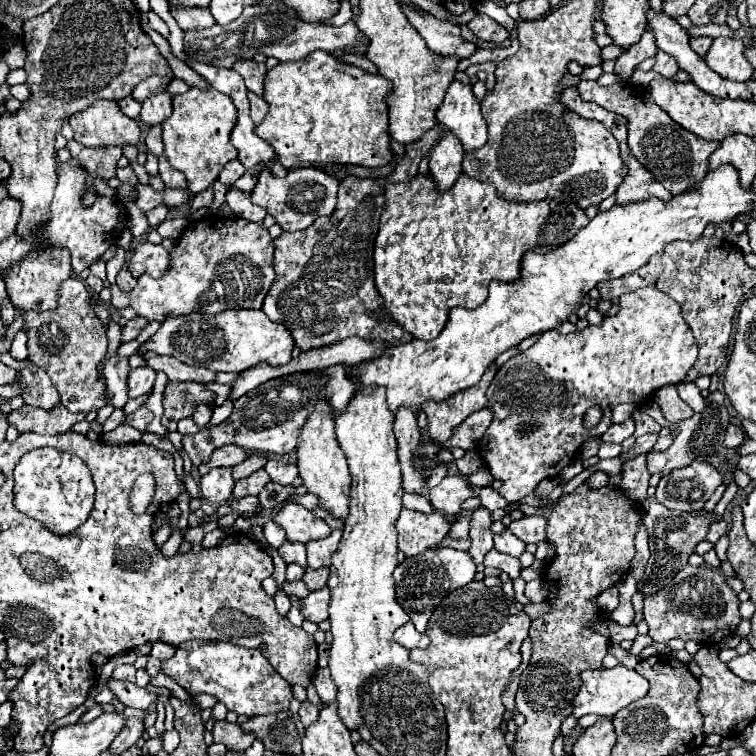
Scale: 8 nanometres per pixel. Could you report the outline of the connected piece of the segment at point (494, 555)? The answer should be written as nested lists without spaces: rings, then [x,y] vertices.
[[[495,548],[485,554],[485,562],[483,564],[491,566],[491,568],[497,568],[501,572],[507,572],[513,580],[519,578],[519,572],[521,572],[521,564],[519,564],[517,558],[509,556],[509,554],[503,554],[503,552],[497,552]]]

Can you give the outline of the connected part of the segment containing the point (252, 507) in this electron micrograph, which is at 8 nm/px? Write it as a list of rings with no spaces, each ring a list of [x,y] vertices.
[[[245,496],[241,500],[233,498],[229,500],[229,506],[239,512],[239,514],[249,514],[249,512],[257,512],[259,510],[259,498],[257,496]]]

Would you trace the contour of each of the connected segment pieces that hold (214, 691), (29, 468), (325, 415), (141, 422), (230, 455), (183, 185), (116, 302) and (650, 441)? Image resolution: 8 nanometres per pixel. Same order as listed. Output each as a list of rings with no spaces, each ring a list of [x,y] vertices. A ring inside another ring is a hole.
[[[191,640],[189,644],[181,644],[177,652],[163,662],[163,672],[189,694],[211,694],[217,702],[225,704],[227,710],[247,718],[289,710],[289,702],[293,700],[291,686],[259,650],[247,650],[229,642]]]
[[[55,448],[31,450],[25,456],[21,456],[13,474],[15,474],[15,506],[27,516],[41,520],[49,532],[57,536],[67,536],[75,532],[81,524],[85,524],[85,520],[89,518],[89,512],[93,508],[95,486],[89,468],[77,456],[59,452]]]
[[[327,404],[315,408],[315,414],[309,416],[305,428],[301,428],[301,444],[297,448],[297,466],[299,476],[303,478],[303,486],[309,494],[319,498],[319,508],[327,510],[337,520],[347,520],[349,516],[349,488],[351,476],[345,464],[345,454],[337,448],[337,438],[333,430],[333,414]]]
[[[141,406],[141,408],[139,408],[139,410],[135,410],[133,414],[129,414],[125,422],[127,422],[127,424],[131,424],[133,428],[137,428],[137,430],[141,430],[141,432],[143,432],[143,430],[147,428],[147,424],[149,424],[153,418],[155,418],[155,414],[153,414],[149,408]]]
[[[229,444],[225,448],[219,448],[217,452],[213,452],[213,460],[209,460],[209,464],[201,464],[199,468],[199,474],[207,474],[209,470],[213,468],[219,468],[219,466],[225,466],[225,468],[231,468],[231,466],[237,466],[241,462],[245,462],[251,454],[241,448],[241,446],[235,446],[235,444]]]
[[[165,156],[159,158],[159,176],[161,176],[161,180],[165,182],[167,188],[181,188],[181,190],[187,190],[187,180],[185,180],[185,176],[181,176],[181,172],[173,170],[173,168],[167,164]]]
[[[112,284],[111,289],[111,304],[117,309],[123,309],[130,306],[128,294],[121,291],[117,284]]]
[[[643,434],[643,436],[639,436],[637,442],[635,442],[635,446],[631,448],[631,452],[621,454],[621,460],[625,462],[625,460],[629,460],[629,458],[641,454],[641,452],[649,452],[653,448],[653,444],[657,442],[657,438],[659,438],[659,434]]]

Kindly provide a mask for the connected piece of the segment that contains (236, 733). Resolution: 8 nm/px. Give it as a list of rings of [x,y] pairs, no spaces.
[[[227,720],[215,722],[211,734],[213,734],[215,742],[225,744],[233,752],[245,752],[253,744],[253,740],[255,740],[255,736],[249,736],[249,734],[241,732],[239,724],[229,724]]]

